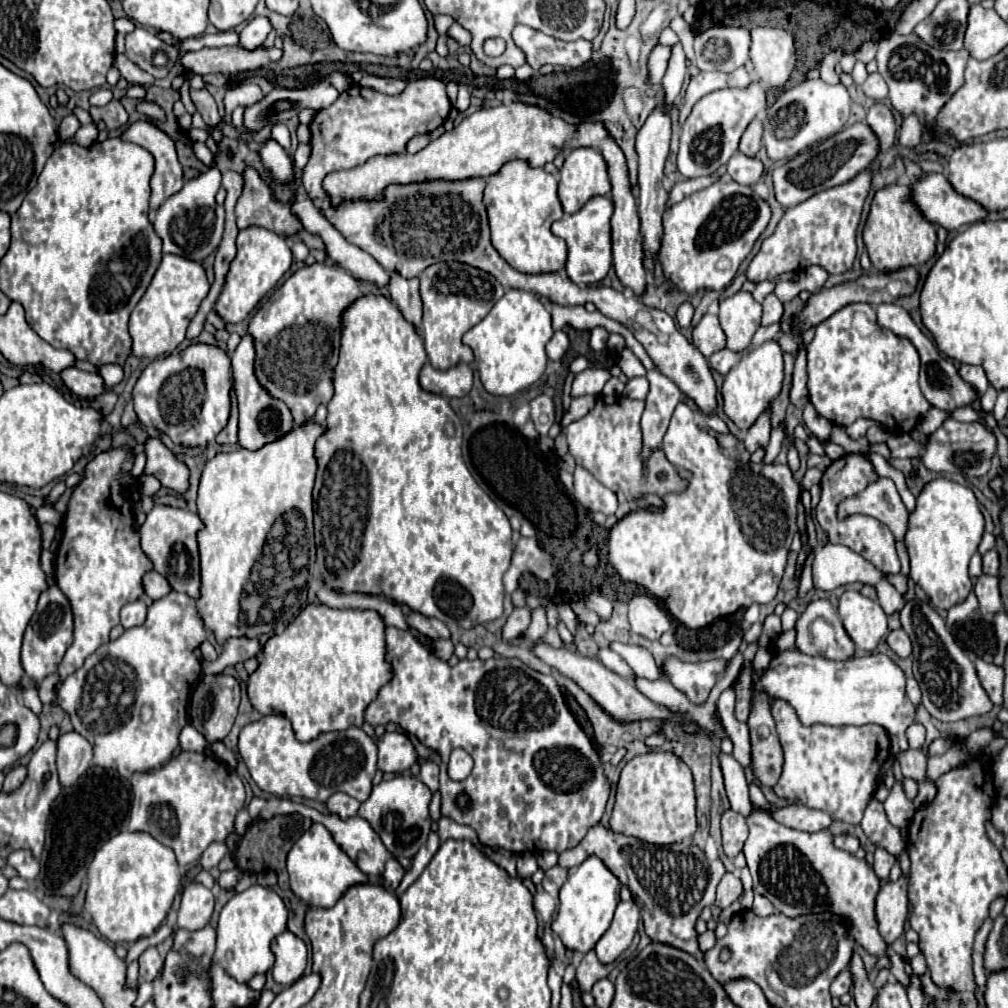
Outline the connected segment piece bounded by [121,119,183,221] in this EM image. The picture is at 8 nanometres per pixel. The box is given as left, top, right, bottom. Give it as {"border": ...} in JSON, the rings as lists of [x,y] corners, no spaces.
{"border":[[[141,119],[131,123],[123,133],[123,141],[131,141],[147,149],[155,159],[155,171],[151,175],[151,199],[149,199],[149,217],[153,221],[155,209],[169,197],[173,191],[183,187],[183,169],[177,161],[175,143],[151,121]]]}

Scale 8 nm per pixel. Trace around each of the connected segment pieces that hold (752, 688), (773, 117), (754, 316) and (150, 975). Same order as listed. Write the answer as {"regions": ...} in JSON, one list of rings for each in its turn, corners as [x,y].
{"regions":[[[[797,647],[771,651],[769,667],[759,673],[757,679],[753,665],[739,671],[735,679],[735,717],[747,721],[751,713],[751,697],[759,691],[767,693],[769,701],[783,699],[795,711],[803,725],[881,725],[889,735],[905,741],[905,729],[915,721],[915,707],[905,695],[903,671],[881,653],[871,653],[859,659],[831,661],[825,657],[811,657],[801,653]]],[[[807,79],[801,85],[785,91],[767,111],[763,121],[763,143],[771,161],[793,159],[803,149],[817,141],[839,133],[851,111],[851,97],[843,85],[827,85],[821,79]]],[[[739,291],[719,303],[719,321],[727,337],[727,349],[741,353],[751,345],[761,325],[761,303],[757,303],[751,293]]],[[[149,947],[149,949],[139,957],[139,965],[141,965],[139,977],[141,977],[143,981],[153,981],[153,979],[161,973],[161,969],[163,969],[163,959],[161,959],[161,955],[157,953],[155,947]]]]}

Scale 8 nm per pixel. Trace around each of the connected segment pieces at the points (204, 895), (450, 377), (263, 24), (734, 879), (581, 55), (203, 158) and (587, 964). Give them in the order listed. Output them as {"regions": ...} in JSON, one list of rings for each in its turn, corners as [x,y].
{"regions":[[[[197,881],[189,883],[181,895],[177,927],[197,931],[209,923],[211,913],[213,913],[213,893]]],[[[425,363],[419,375],[419,383],[425,391],[443,395],[443,397],[463,397],[471,391],[473,371],[469,365],[457,365],[447,371],[433,369],[431,363]]],[[[255,15],[241,31],[239,43],[241,47],[257,47],[257,43],[263,43],[267,39],[269,31],[271,31],[271,21],[263,15]]],[[[725,873],[719,887],[717,887],[717,901],[715,905],[719,909],[725,909],[729,907],[733,901],[737,901],[743,893],[743,885],[741,885],[741,879],[735,875],[735,873]]],[[[517,25],[513,31],[513,41],[519,49],[525,51],[527,63],[539,71],[539,67],[551,63],[551,65],[569,65],[573,69],[587,63],[593,55],[593,45],[587,39],[577,41],[559,41],[553,39],[541,31],[535,31],[527,25]]],[[[195,143],[193,145],[193,151],[195,151],[195,157],[201,163],[205,163],[207,167],[215,167],[215,155],[213,155],[213,151],[205,143]]],[[[595,951],[585,953],[581,965],[577,967],[577,983],[579,983],[579,989],[581,989],[581,991],[591,991],[591,987],[593,987],[599,979],[607,977],[607,975],[611,973],[611,969],[613,969],[613,965],[603,965],[603,963],[599,963]]]]}

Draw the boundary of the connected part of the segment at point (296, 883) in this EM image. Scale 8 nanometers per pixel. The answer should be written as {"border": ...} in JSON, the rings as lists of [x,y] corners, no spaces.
{"border":[[[313,823],[311,829],[303,833],[303,837],[293,845],[293,849],[287,855],[287,871],[291,891],[309,907],[329,909],[341,899],[341,895],[351,885],[369,883],[369,877],[361,873],[359,867],[347,857],[347,853],[333,841],[331,833],[323,823]]]}

